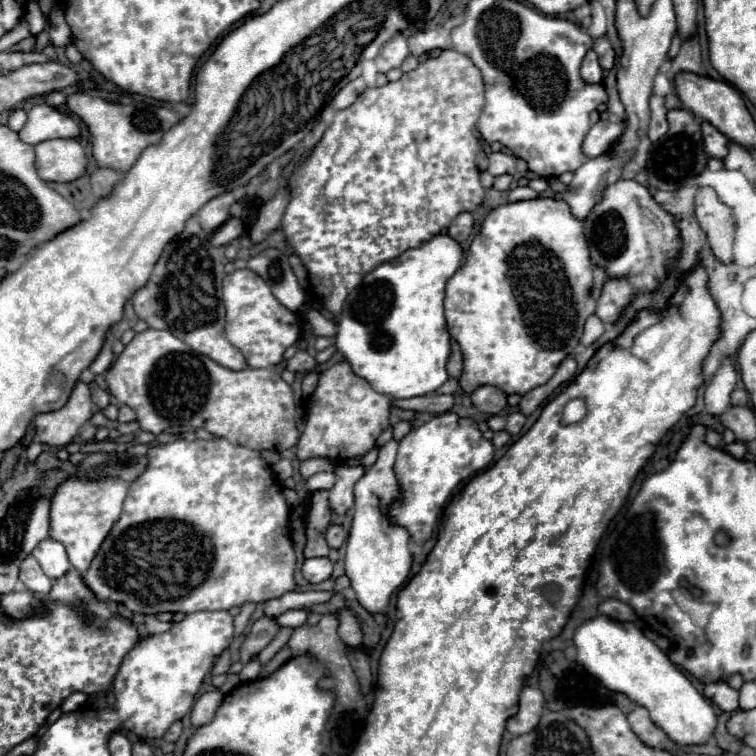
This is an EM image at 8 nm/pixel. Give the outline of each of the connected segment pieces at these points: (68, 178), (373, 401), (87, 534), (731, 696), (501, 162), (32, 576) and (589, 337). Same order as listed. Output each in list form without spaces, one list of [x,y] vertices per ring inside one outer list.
[[[47,140],[35,146],[35,164],[45,182],[73,182],[85,174],[87,156],[77,140]]]
[[[341,360],[319,374],[319,384],[309,400],[305,430],[297,444],[297,458],[307,460],[325,456],[333,462],[363,456],[373,446],[379,434],[389,426],[391,398],[375,392],[367,380],[353,374],[351,366]]]
[[[65,480],[57,492],[53,492],[49,508],[49,538],[65,546],[69,562],[85,572],[109,534],[111,526],[119,520],[123,510],[123,500],[127,496],[127,484],[123,480]]]
[[[715,682],[705,686],[705,696],[715,702],[723,712],[733,712],[739,708],[739,692],[733,690],[727,682]]]
[[[493,152],[489,156],[489,172],[493,176],[501,174],[515,174],[515,158],[507,152]]]
[[[27,556],[21,564],[21,574],[19,574],[19,580],[25,584],[27,590],[35,592],[37,596],[45,596],[51,586],[53,586],[53,580],[49,580],[43,572],[41,572],[41,566],[37,564],[37,560],[33,556]]]
[[[593,314],[593,316],[589,316],[589,318],[587,318],[585,334],[581,336],[581,344],[585,344],[585,346],[593,344],[601,334],[603,334],[603,322]]]

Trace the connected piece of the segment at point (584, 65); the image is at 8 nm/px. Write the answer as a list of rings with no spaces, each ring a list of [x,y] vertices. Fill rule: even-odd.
[[[589,50],[585,54],[585,60],[581,62],[581,78],[587,84],[599,84],[603,78],[603,70],[601,70],[601,66],[597,62],[597,54],[593,50]]]

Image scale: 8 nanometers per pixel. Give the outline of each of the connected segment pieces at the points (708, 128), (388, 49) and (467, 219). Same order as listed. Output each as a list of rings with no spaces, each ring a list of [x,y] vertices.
[[[701,122],[701,136],[703,136],[703,144],[705,144],[705,152],[711,158],[725,158],[727,156],[727,144],[729,140],[717,132],[717,128],[713,128],[709,122]]]
[[[397,34],[381,48],[381,52],[375,58],[375,66],[379,72],[389,72],[391,68],[399,68],[407,56],[409,56],[407,40],[403,34]]]
[[[463,212],[463,214],[459,214],[459,216],[453,220],[453,224],[447,228],[447,234],[449,234],[453,240],[457,240],[457,242],[465,242],[465,240],[469,238],[469,234],[471,234],[471,228],[473,228],[473,216],[471,216],[469,212]]]

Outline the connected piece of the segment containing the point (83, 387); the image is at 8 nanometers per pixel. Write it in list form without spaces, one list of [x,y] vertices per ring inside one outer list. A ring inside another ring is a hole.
[[[83,382],[75,384],[67,404],[61,410],[37,414],[33,424],[37,438],[49,446],[67,446],[93,416],[91,388]]]

